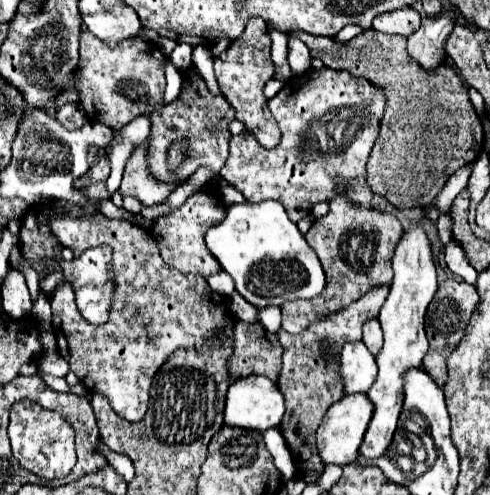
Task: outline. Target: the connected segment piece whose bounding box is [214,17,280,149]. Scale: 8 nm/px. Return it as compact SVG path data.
M262 17L248 19L240 43L234 43L224 53L220 53L218 59L214 59L214 71L222 95L226 95L232 107L236 107L236 117L246 123L246 131L252 131L264 147L274 147L274 143L280 141L280 129L276 127L268 111L266 97L262 95L266 81L274 75L274 63L270 59L270 35L266 31L266 21Z

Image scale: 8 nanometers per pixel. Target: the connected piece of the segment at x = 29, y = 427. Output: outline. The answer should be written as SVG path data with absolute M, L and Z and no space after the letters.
M28 399L14 403L14 407L10 411L8 437L12 443L12 453L18 459L18 463L24 469L28 469L40 477L46 477L46 479L64 477L76 465L74 429L56 411L48 411L48 409L40 407L38 403L32 403Z

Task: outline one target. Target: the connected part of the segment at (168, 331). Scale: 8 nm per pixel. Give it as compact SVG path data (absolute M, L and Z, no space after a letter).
M52 215L52 231L56 231L62 247L74 251L74 257L80 257L80 253L90 247L112 247L112 279L116 281L116 291L112 293L108 321L104 325L88 323L76 307L74 289L70 287L70 283L60 283L54 291L54 297L50 299L52 327L58 337L58 353L70 363L70 371L78 375L86 389L104 395L122 419L140 421L148 409L148 389L152 377L162 367L162 363L166 363L166 359L172 357L176 349L202 349L210 339L220 343L226 335L224 321L230 317L230 311L226 303L222 303L212 293L202 275L180 275L168 271L154 237L146 229L140 229L122 219L108 219L104 215L96 215L96 219L72 219L68 215Z

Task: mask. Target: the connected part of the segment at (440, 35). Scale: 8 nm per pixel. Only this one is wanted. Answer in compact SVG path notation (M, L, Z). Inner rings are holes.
M452 11L440 13L436 17L424 17L420 29L408 37L410 57L426 71L434 71L436 67L440 67L446 57L444 45L454 25L456 19Z

